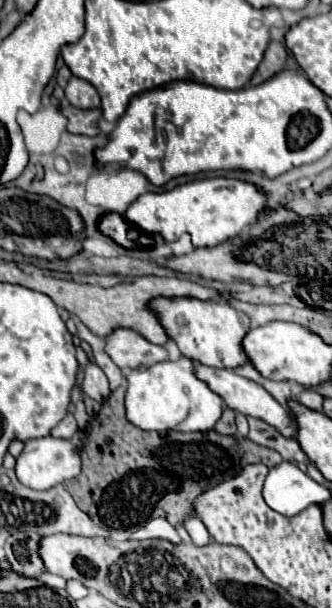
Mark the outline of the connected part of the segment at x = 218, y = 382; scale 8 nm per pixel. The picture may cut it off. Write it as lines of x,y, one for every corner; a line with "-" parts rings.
196,362
196,376
200,376
200,380
204,380
208,384
208,388
212,388
212,392
216,392
222,402
232,408
234,412
240,412
240,414
246,414
246,416
256,416
264,422
268,422
270,426
278,428
280,434
284,436
296,436
296,426
294,426
294,420
292,420
292,414
288,412
288,408
284,408
282,404
278,404
262,386
258,386
256,382
248,380
248,378
242,378
238,376
234,370
230,368
212,368
212,366
206,366
206,364
200,364

